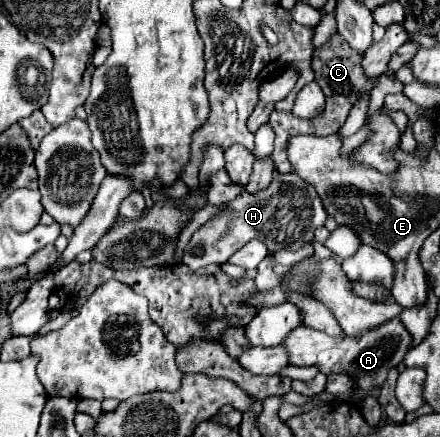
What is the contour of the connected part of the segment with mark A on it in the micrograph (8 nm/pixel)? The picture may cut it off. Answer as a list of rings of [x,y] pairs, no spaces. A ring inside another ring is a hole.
[[[393,318],[385,324],[381,324],[379,328],[363,332],[363,336],[359,340],[353,340],[351,336],[347,336],[343,340],[333,338],[325,332],[313,330],[303,324],[285,336],[281,346],[287,350],[291,366],[317,366],[323,374],[345,372],[357,382],[357,388],[367,390],[371,386],[377,386],[377,388],[383,386],[389,368],[403,362],[403,358],[409,350],[409,342],[411,342],[409,332],[403,328],[399,318]]]

